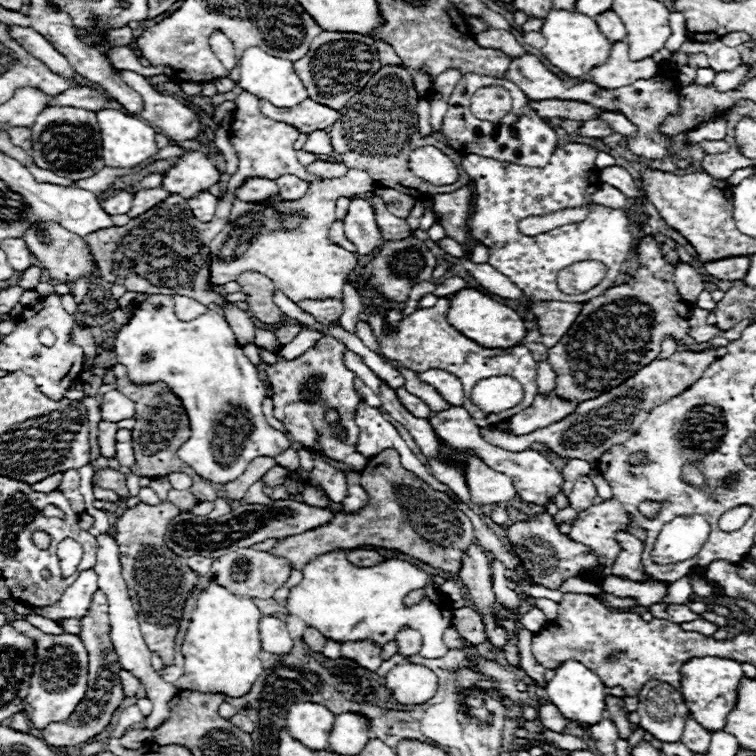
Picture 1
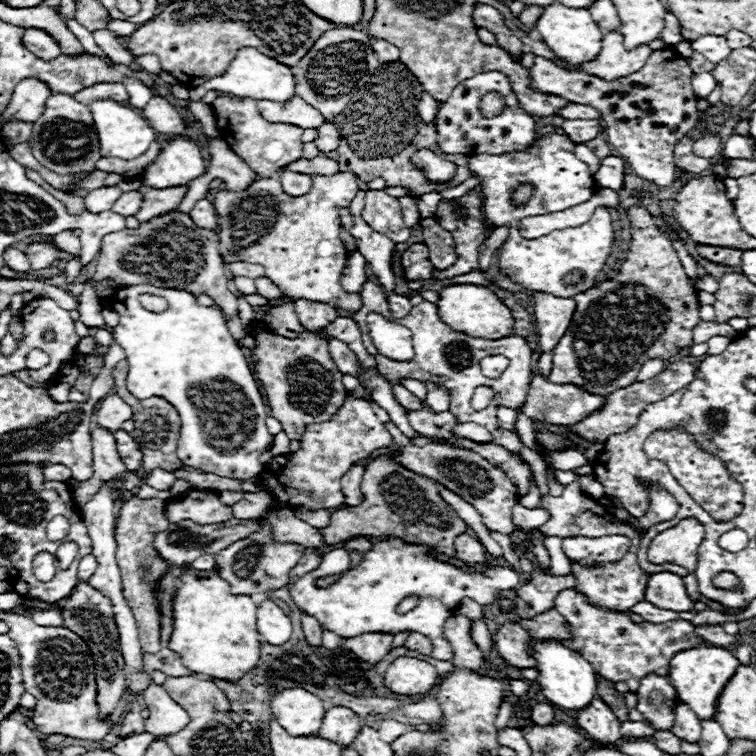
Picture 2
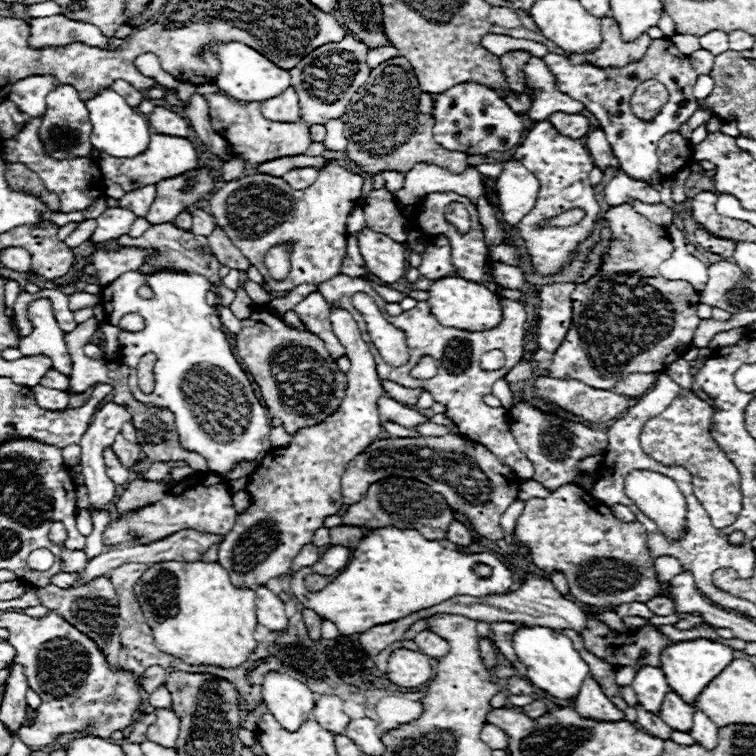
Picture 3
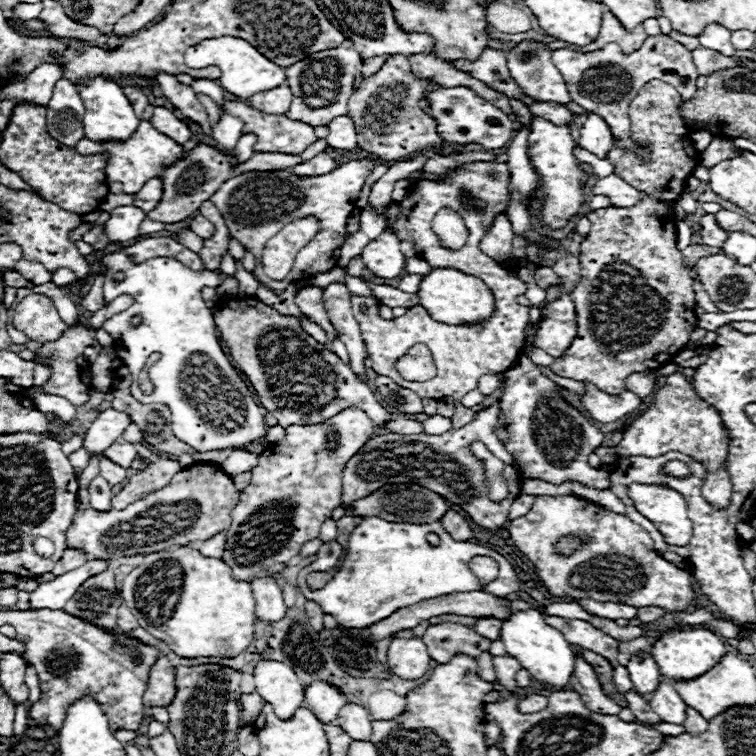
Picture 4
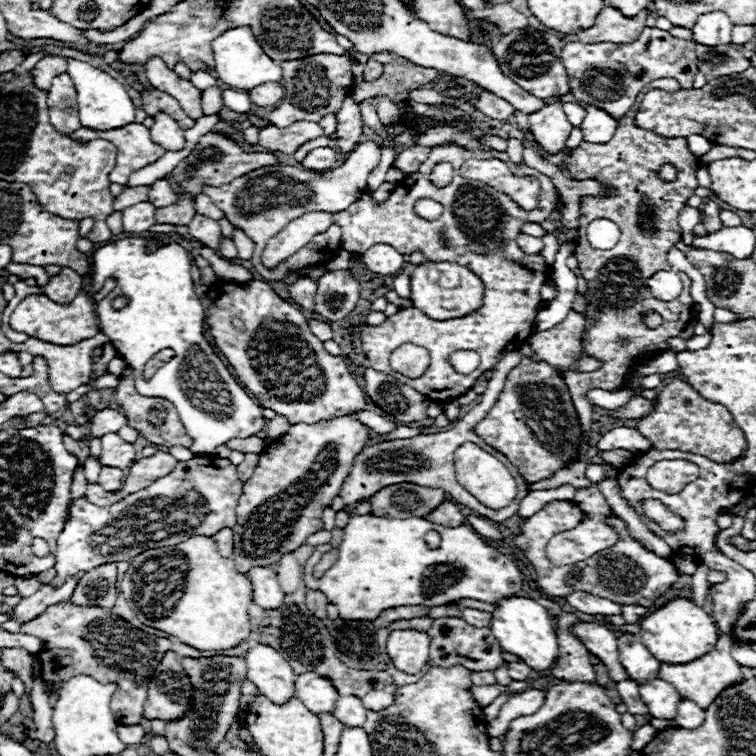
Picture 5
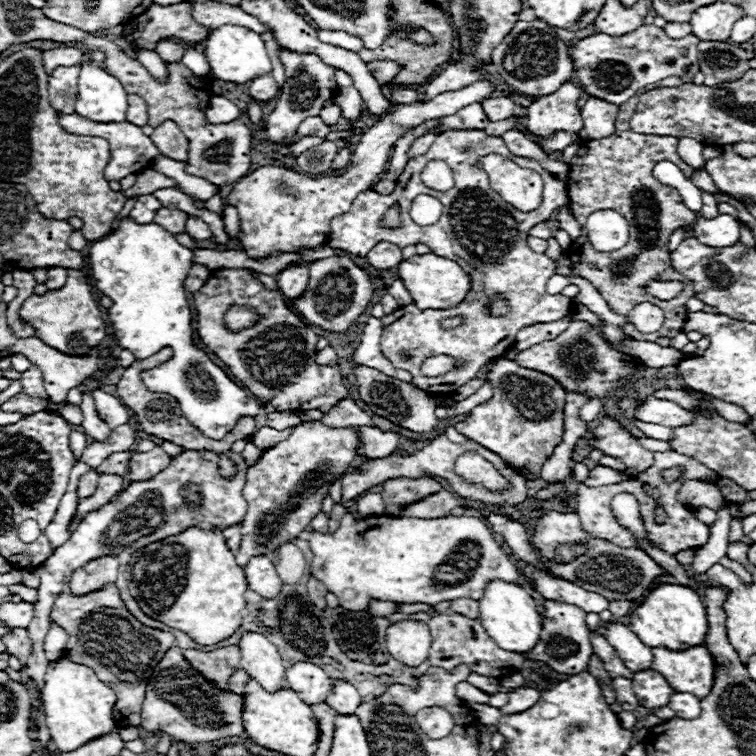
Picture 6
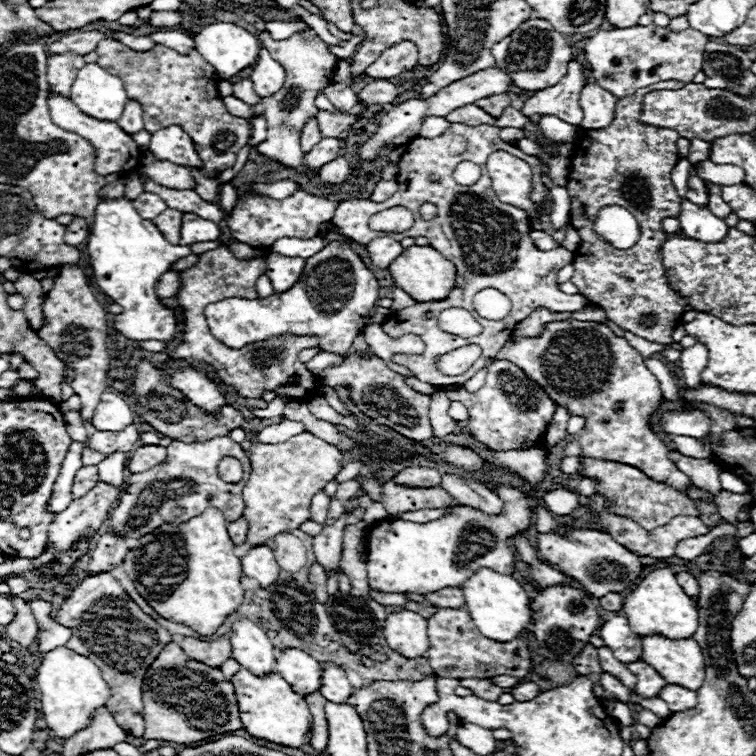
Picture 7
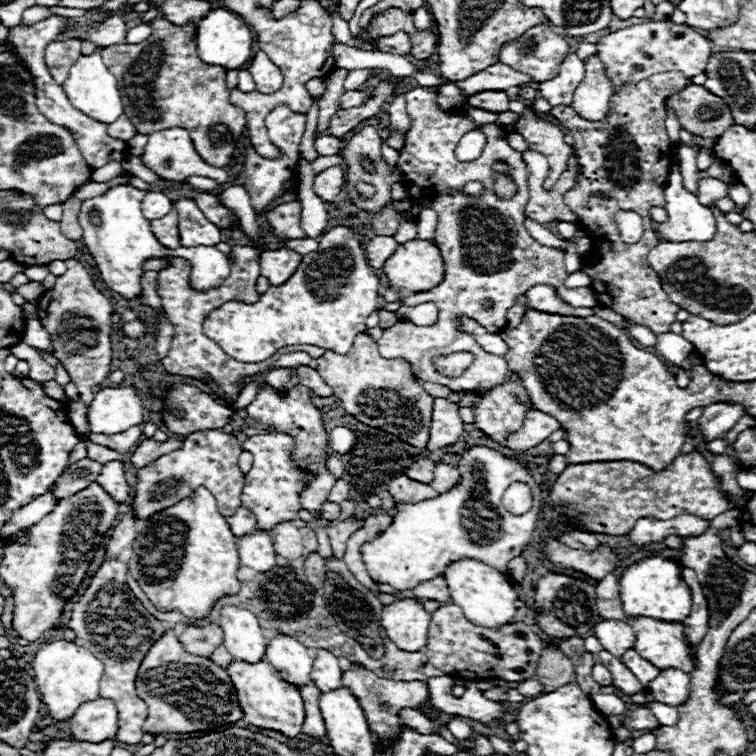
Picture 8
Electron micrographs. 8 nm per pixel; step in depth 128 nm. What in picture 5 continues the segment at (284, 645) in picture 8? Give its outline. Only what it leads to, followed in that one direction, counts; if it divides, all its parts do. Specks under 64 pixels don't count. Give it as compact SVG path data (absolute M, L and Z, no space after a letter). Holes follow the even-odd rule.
M304 672L296 676L294 682L294 696L304 702L304 706L312 708L312 712L330 712L332 704L336 702L336 688L330 684L328 678L316 672Z

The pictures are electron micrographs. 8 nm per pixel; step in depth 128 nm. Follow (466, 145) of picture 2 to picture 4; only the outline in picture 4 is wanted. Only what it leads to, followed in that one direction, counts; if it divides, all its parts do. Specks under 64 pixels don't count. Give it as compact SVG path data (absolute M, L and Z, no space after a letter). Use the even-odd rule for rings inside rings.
M466 86L454 88L438 88L426 94L426 100L432 108L432 118L438 120L438 134L450 144L482 144L486 150L494 150L506 146L512 138L512 120L508 114L500 112L492 104L484 102Z

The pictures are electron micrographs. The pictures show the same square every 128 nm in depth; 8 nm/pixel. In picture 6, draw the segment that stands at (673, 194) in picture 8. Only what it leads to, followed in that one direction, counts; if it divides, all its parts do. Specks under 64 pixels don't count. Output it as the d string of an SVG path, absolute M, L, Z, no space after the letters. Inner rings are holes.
M716 216L716 218L700 218L694 224L692 236L698 238L702 244L714 246L714 248L722 248L728 244L734 244L740 238L740 230L738 230L738 222L732 216Z

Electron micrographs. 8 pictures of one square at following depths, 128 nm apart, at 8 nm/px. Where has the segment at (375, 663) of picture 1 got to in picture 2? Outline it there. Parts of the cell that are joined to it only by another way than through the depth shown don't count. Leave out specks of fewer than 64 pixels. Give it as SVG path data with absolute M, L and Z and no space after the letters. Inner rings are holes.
M368 632L368 634L360 634L356 638L344 638L342 648L352 650L364 662L376 664L392 650L392 640L394 640L394 634Z

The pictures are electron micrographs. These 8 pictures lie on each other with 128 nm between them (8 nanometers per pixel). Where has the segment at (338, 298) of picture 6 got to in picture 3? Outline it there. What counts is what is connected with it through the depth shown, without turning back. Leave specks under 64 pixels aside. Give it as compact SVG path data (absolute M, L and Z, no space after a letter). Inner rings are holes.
M332 306L330 322L352 362L352 368L348 370L348 392L338 412L328 416L322 424L300 428L292 436L290 446L270 448L258 468L248 476L250 506L236 516L234 528L224 536L218 550L218 564L228 570L232 584L238 588L266 584L270 578L290 570L300 548L310 544L314 532L324 526L324 518L342 508L340 478L348 460L354 460L354 456L364 452L364 448L368 448L368 444L382 432L376 400L386 396L386 392L376 374L370 348L362 340L348 310Z

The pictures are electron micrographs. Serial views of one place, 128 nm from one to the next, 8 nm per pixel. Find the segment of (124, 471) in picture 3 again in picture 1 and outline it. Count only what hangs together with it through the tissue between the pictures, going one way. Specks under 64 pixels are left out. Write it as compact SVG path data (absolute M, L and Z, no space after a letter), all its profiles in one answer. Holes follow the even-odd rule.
M100 422L98 424L98 444L100 452L106 458L116 458L116 432L118 426L114 422Z

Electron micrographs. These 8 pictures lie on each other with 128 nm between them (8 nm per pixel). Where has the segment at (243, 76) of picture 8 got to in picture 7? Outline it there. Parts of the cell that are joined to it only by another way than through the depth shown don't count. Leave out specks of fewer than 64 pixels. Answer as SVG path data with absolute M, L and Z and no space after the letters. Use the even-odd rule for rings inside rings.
M242 78L234 84L234 96L244 100L246 104L256 104L260 100L260 96L254 92L254 84L250 78Z

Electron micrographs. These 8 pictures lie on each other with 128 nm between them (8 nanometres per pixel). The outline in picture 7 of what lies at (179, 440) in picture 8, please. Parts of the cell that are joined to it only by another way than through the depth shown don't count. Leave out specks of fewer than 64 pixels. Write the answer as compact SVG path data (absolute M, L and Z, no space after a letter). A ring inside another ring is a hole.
M144 444L138 450L134 450L132 458L128 460L128 470L132 474L144 472L160 462L166 460L166 448L164 446L154 446L154 444Z

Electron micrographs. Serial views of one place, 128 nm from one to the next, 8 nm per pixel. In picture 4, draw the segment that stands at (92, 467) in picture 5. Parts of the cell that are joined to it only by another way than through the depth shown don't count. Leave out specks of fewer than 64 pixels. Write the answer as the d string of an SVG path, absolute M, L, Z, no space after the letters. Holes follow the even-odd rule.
M94 478L88 486L90 492L90 504L96 510L110 510L110 498L112 498L112 490L108 486L108 482L104 478Z

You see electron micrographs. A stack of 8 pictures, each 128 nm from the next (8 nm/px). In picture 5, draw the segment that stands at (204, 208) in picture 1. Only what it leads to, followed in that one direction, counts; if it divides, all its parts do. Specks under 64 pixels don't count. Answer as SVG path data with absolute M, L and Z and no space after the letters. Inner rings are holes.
M196 214L192 218L192 222L188 224L190 228L190 236L206 246L210 246L212 250L218 252L218 240L220 240L220 226L216 220L206 218L202 214Z

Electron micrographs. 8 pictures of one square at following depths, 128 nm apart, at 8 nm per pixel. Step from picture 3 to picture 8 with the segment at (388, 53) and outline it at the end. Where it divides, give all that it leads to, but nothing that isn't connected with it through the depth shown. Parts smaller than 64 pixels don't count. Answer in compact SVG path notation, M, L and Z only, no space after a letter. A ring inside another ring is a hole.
M398 32L393 36L380 36L376 40L376 46L380 52L392 52L392 54L402 54L402 56L410 54L410 50L412 50L410 40L404 32Z

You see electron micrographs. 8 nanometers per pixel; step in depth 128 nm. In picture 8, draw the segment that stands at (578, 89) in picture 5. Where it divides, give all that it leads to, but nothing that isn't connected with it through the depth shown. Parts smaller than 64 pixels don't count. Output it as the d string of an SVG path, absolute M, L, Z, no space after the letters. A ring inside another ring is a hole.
M644 22L630 28L616 30L598 42L598 56L604 60L610 84L614 88L626 82L640 82L652 74L680 70L686 78L706 72L708 58L712 56L712 44L708 38L698 34L692 26L666 22Z

